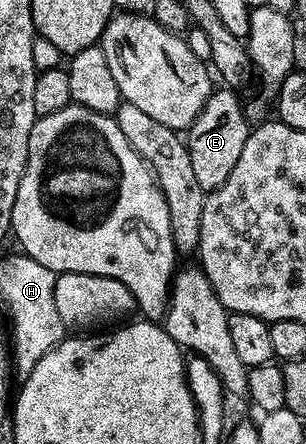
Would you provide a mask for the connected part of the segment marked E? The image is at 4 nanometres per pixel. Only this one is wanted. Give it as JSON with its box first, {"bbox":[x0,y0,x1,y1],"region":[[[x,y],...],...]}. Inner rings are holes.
{"bbox":[187,89,251,193],"region":[[[233,89],[214,90],[203,105],[199,117],[187,131],[191,165],[199,185],[207,193],[223,185],[223,181],[231,177],[231,169],[235,169],[235,161],[239,161],[239,153],[243,153],[243,145],[247,145],[251,123],[246,119],[245,108],[242,100],[237,100],[237,95],[238,92]]]}

